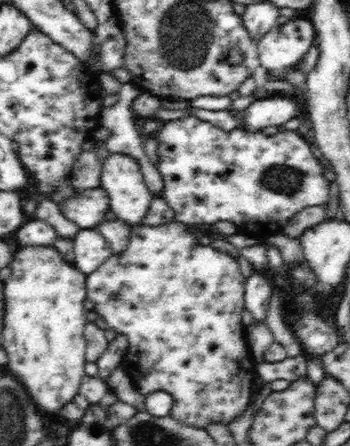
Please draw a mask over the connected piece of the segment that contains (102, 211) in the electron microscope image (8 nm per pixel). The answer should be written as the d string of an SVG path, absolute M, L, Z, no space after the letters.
M101 187L78 191L59 206L64 218L75 222L81 229L94 228L104 219L109 209L108 194Z

